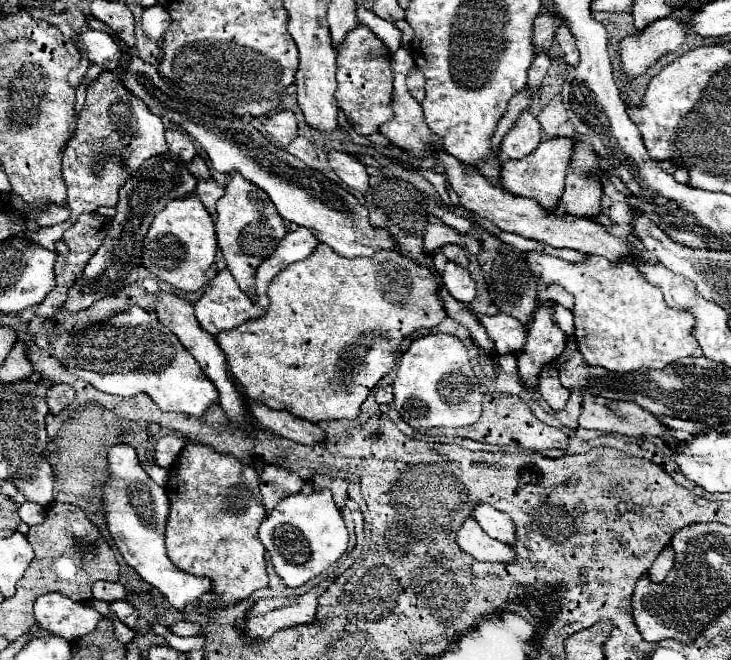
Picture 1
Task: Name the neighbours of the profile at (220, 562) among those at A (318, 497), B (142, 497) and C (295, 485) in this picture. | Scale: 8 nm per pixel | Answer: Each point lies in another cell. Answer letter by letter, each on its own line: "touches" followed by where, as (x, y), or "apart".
A: touches (258, 533)
B: touches (166, 550)
C: touches (261, 493)

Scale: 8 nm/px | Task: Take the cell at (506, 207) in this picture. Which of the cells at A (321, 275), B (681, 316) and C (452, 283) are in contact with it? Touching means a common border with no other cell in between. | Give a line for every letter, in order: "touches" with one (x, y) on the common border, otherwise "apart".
A: apart
B: touches (608, 258)
C: apart

